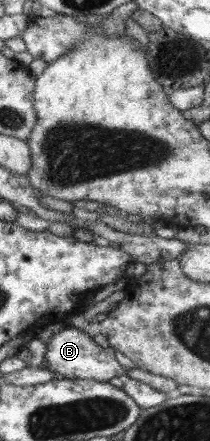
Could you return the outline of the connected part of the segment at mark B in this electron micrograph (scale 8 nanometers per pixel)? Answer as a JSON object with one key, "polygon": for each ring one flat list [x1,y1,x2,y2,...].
{"polygon":[[66,324,62,330,48,341,45,363,41,367,60,373,64,379,85,379,106,383,116,376,125,378,127,369,116,360,114,352,115,349,110,346,102,348,102,346,96,344,93,338,83,330]]}

